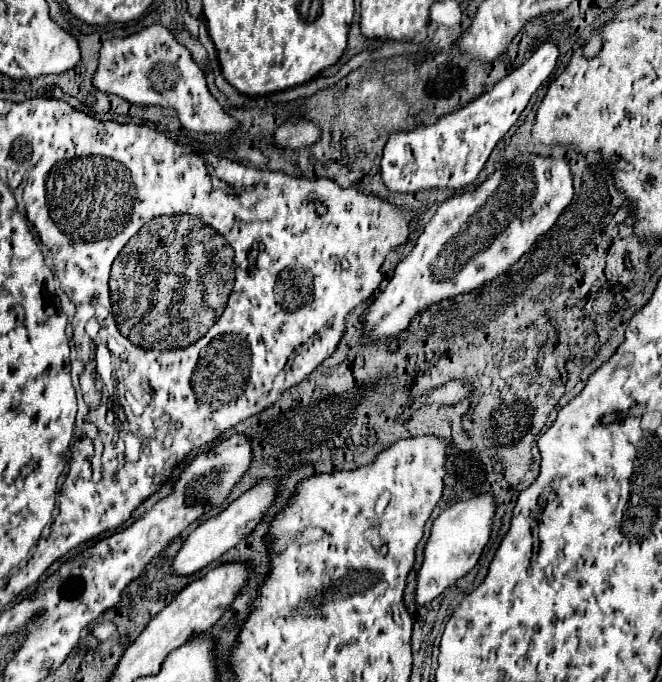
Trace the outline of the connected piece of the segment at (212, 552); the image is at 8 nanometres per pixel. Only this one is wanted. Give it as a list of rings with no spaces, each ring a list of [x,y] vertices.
[[[272,479],[260,481],[256,487],[252,487],[250,491],[246,491],[244,495],[240,495],[236,501],[232,501],[224,511],[220,511],[216,517],[210,517],[206,521],[202,521],[182,543],[178,555],[172,561],[172,575],[176,577],[186,577],[186,575],[194,575],[200,569],[204,569],[206,565],[210,565],[212,561],[216,561],[220,555],[224,555],[228,549],[232,549],[234,545],[238,545],[246,535],[250,535],[254,531],[254,527],[258,525],[260,517],[268,511],[274,495],[276,495],[276,483],[272,483]]]

